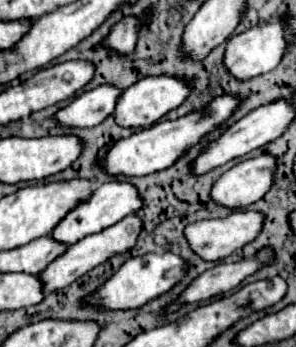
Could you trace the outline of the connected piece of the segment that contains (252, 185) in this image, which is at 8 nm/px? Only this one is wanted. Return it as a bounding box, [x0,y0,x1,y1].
[209,154,275,208]

